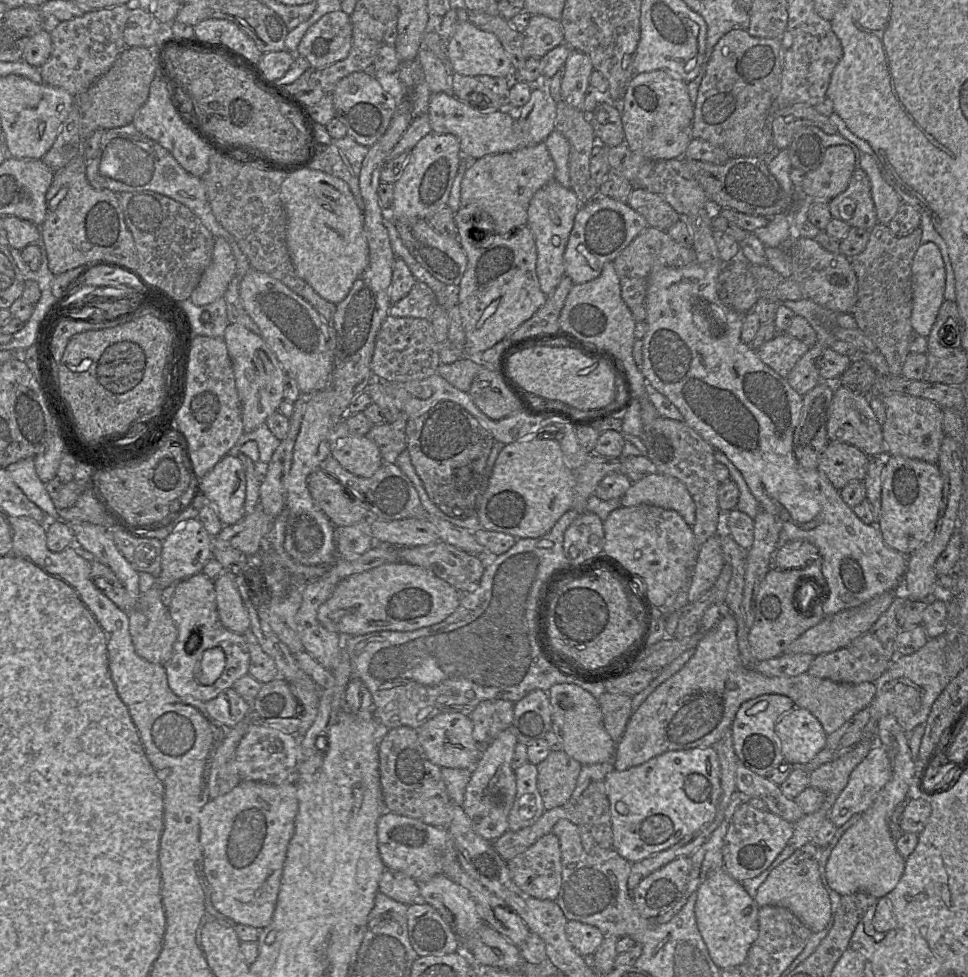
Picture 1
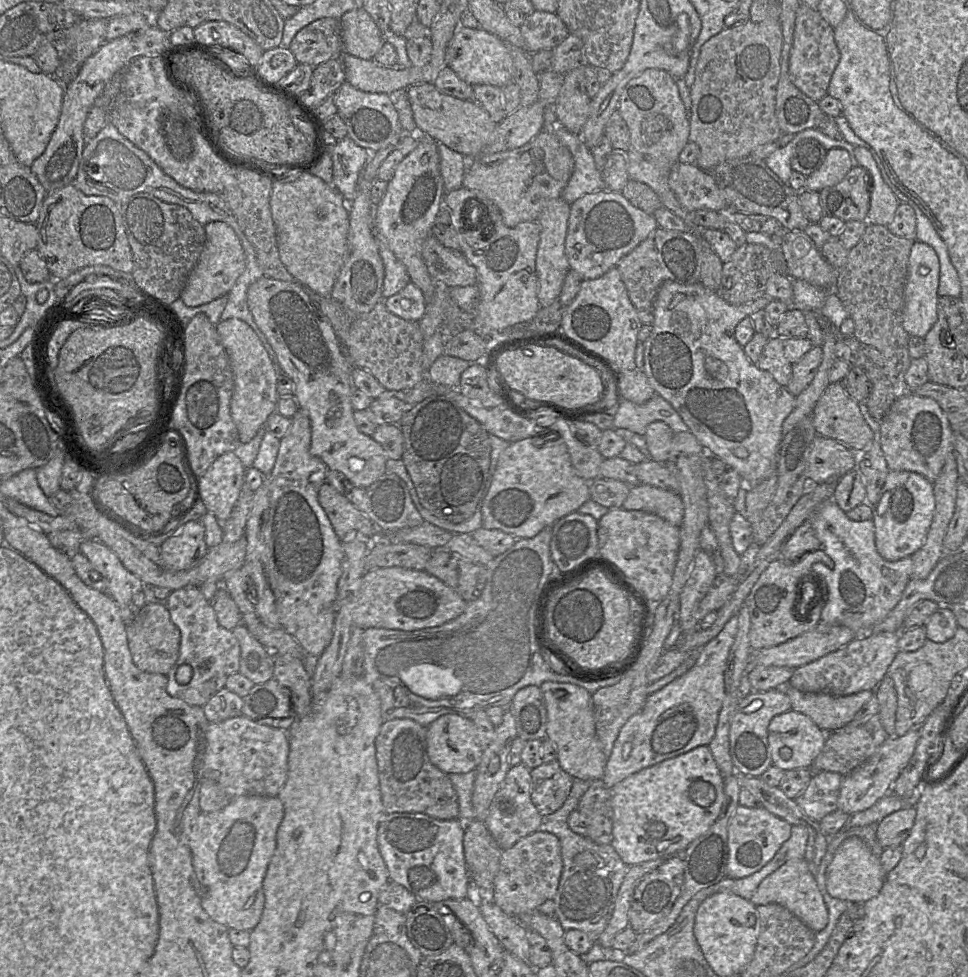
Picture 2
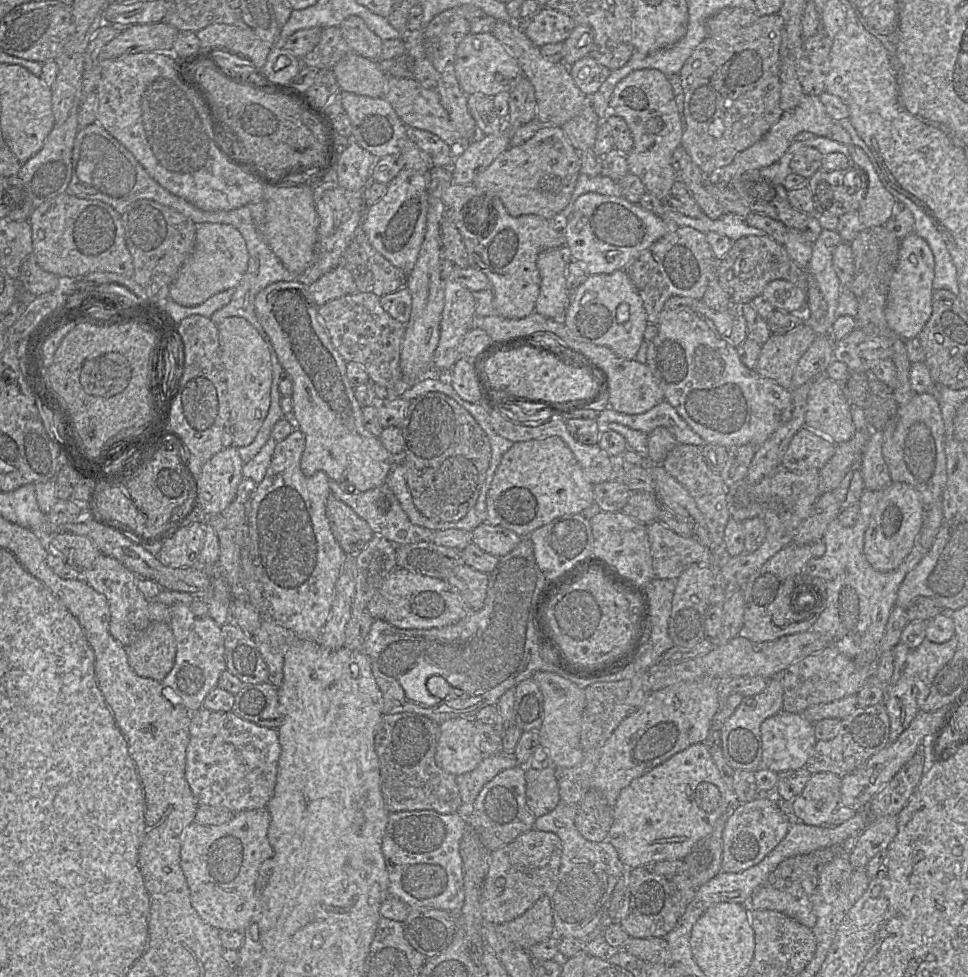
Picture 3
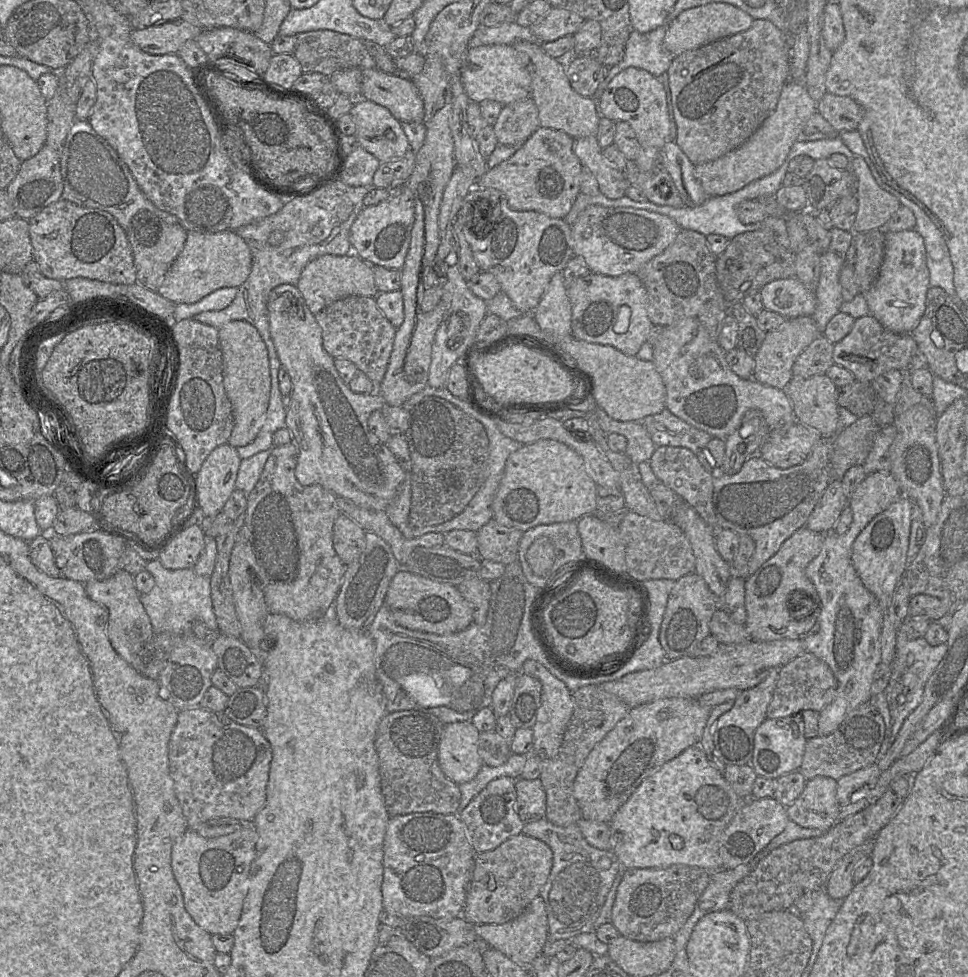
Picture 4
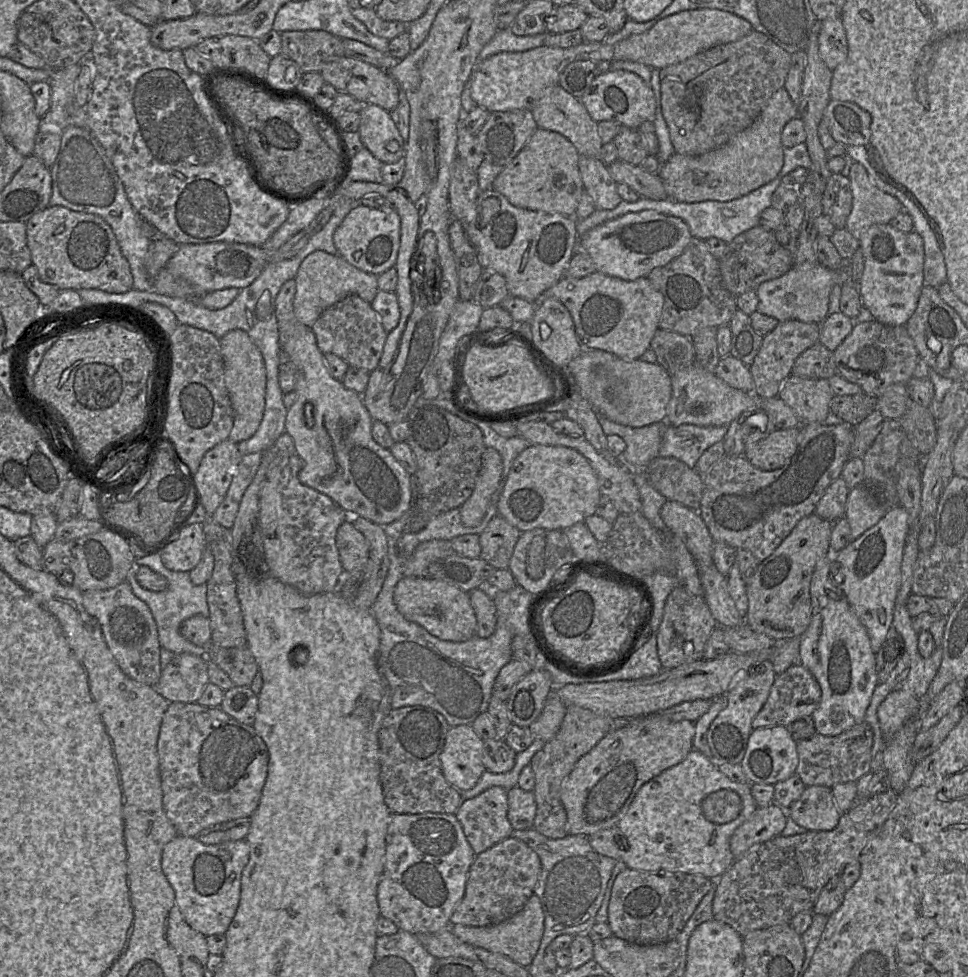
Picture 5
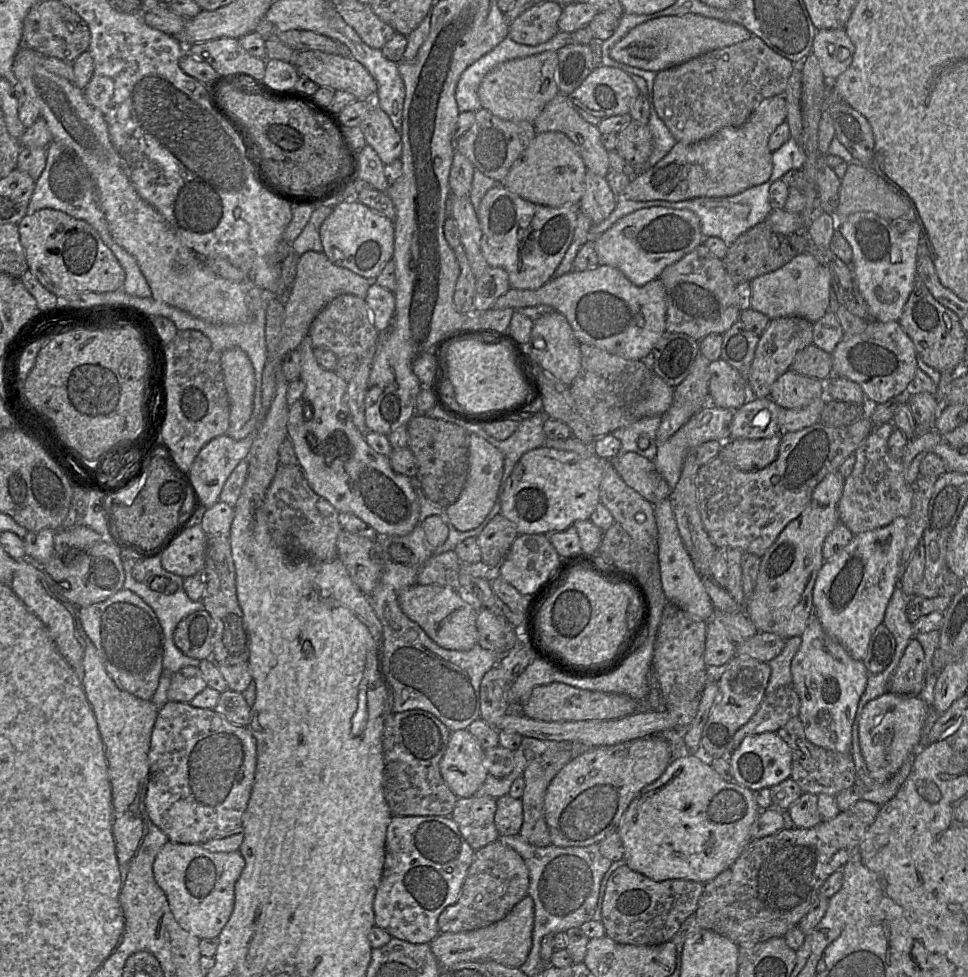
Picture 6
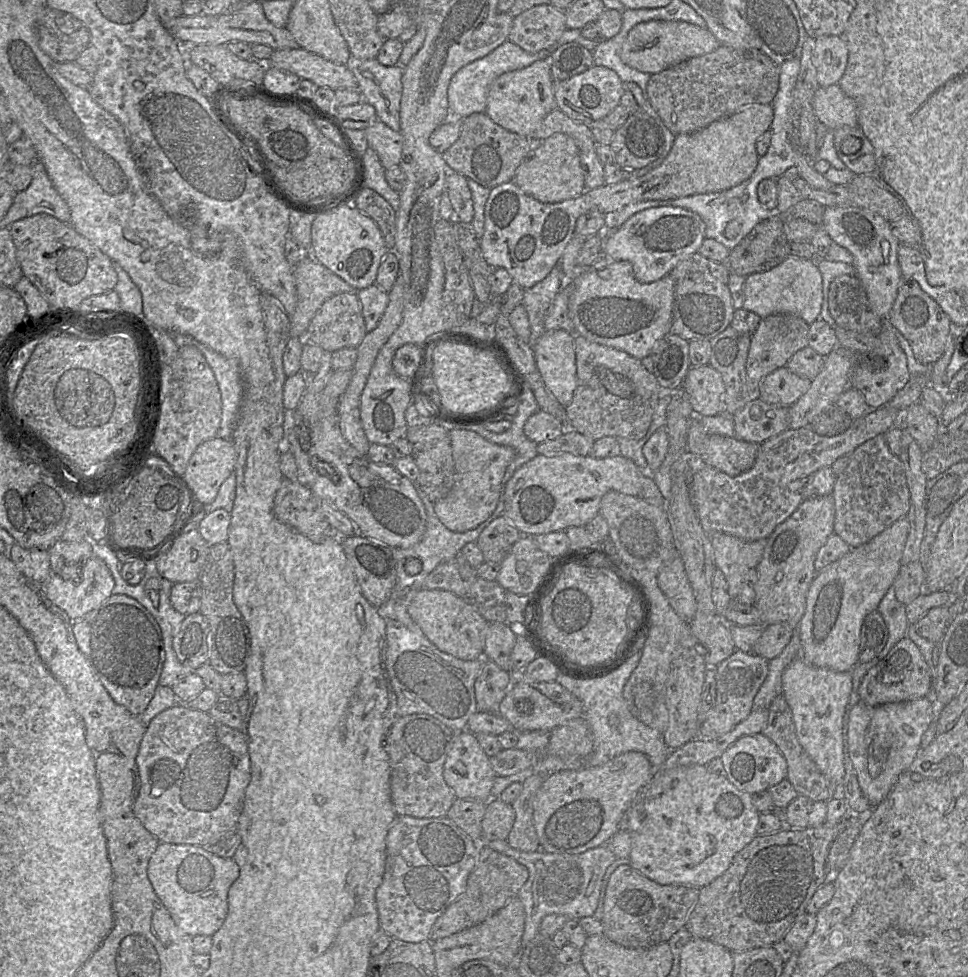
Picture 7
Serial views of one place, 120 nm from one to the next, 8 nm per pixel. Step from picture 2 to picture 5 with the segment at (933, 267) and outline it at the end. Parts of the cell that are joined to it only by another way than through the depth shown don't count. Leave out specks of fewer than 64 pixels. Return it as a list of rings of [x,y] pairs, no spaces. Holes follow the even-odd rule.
[[[889,224],[870,226],[859,236],[864,271],[858,282],[862,306],[888,326],[906,325],[915,312],[924,286],[924,242],[915,231],[902,232]]]

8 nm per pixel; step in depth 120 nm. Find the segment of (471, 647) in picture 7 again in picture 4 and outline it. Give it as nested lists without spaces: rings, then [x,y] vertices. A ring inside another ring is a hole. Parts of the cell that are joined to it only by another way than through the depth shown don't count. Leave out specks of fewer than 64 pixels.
[[[404,568],[393,576],[385,604],[400,626],[414,631],[449,635],[465,630],[473,622],[473,610],[457,587],[430,580]]]

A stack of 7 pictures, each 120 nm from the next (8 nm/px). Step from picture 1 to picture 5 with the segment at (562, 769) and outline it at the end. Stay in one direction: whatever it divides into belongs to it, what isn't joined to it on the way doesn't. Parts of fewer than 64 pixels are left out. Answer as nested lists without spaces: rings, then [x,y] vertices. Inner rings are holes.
[[[515,786],[507,791],[507,818],[514,830],[526,830],[533,827],[536,815],[536,802],[532,791]]]

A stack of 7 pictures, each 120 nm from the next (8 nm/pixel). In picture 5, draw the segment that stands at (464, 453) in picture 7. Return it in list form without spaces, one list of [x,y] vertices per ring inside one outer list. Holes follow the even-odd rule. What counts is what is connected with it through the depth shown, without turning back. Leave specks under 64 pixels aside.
[[[486,447],[473,493],[460,506],[460,518],[464,526],[474,527],[481,523],[492,496],[499,487],[502,472],[503,460],[500,453],[494,448]]]

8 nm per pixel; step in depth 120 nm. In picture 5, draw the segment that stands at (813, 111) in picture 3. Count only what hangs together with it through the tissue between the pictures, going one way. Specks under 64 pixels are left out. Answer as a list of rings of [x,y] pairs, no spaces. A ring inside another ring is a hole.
[[[783,87],[767,101],[754,123],[724,146],[699,156],[674,153],[662,163],[657,173],[668,199],[687,203],[707,200],[727,202],[770,183],[780,173],[784,164],[784,146],[781,142],[783,128],[796,117],[798,105]]]

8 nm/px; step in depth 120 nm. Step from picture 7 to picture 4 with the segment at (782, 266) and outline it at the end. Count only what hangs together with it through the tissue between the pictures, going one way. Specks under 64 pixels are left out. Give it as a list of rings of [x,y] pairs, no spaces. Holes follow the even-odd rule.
[[[796,277],[777,279],[760,290],[763,307],[786,319],[811,317],[816,309],[813,290],[805,287]]]

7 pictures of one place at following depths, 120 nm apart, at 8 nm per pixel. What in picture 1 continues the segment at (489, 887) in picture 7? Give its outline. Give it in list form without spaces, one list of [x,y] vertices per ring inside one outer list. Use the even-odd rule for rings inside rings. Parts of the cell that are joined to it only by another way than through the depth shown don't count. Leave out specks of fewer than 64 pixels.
[[[544,835],[523,853],[506,862],[511,879],[524,893],[539,900],[555,901],[562,879],[561,851],[556,835]]]

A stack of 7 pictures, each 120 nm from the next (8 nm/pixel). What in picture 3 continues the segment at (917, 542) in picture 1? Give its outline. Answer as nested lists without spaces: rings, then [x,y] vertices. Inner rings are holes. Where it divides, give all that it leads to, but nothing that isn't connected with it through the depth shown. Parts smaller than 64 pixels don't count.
[[[892,483],[883,491],[864,535],[864,554],[870,565],[879,572],[897,569],[911,552],[923,521],[924,507],[919,493],[905,483]]]

